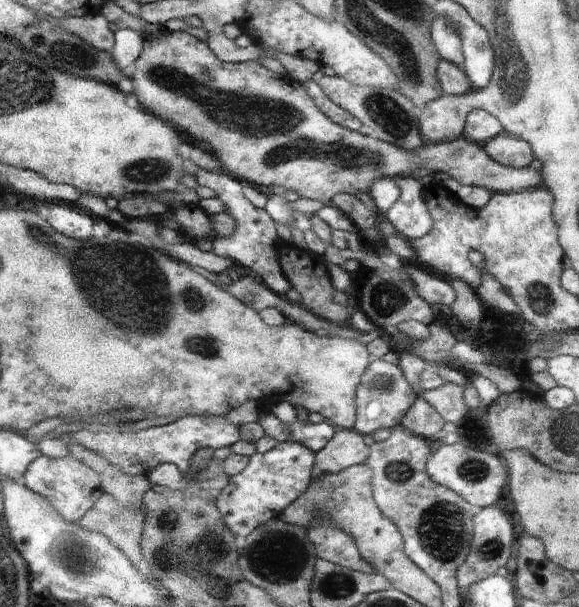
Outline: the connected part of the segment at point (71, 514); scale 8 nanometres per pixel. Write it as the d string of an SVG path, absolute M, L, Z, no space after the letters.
M40 453L28 465L23 484L31 491L42 495L65 521L70 522L78 522L105 493L99 473L71 455L50 458Z

